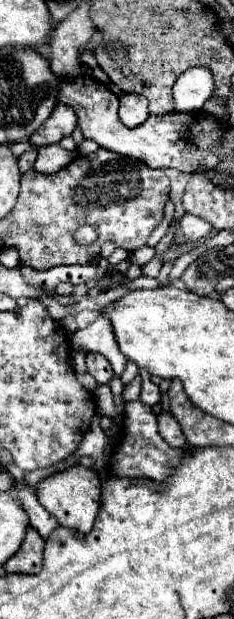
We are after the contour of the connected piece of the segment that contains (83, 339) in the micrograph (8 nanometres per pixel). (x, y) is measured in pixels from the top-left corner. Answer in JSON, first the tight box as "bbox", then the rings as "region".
{"bbox":[71,319,127,377],"region":[[[99,319],[93,325],[75,331],[71,335],[71,345],[73,349],[83,347],[87,353],[93,351],[105,355],[117,377],[127,367],[127,359],[121,355],[121,351],[117,351],[117,341],[113,339],[113,331],[109,331],[109,323],[105,323],[105,319]]]}

